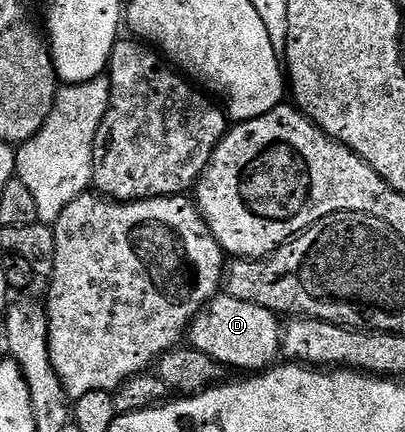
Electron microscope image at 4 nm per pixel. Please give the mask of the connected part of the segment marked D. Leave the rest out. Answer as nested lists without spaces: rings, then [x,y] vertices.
[[[219,295],[207,301],[205,309],[194,316],[188,330],[188,341],[193,349],[204,351],[204,355],[223,367],[231,365],[234,369],[246,369],[242,371],[262,371],[279,360],[282,348],[280,317],[256,303]]]

